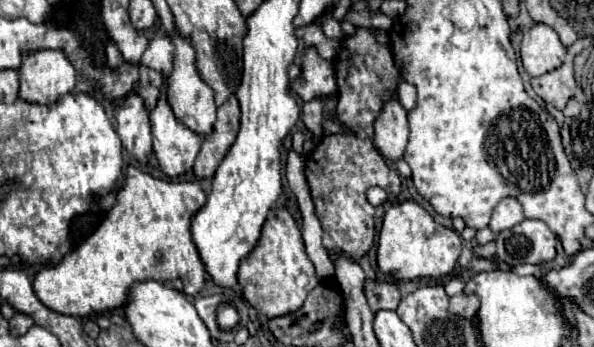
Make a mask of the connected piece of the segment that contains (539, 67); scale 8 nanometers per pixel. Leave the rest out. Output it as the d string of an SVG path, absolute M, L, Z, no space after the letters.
M536 23L522 37L520 45L522 65L530 77L554 71L564 63L566 49L560 43L556 31L544 23Z

